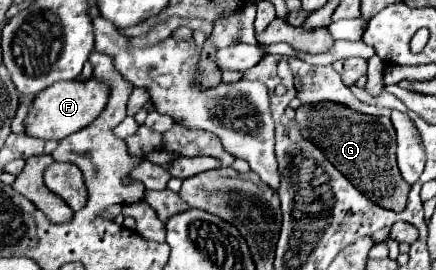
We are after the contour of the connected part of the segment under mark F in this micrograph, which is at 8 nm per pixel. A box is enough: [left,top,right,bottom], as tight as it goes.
[29,77,109,141]

